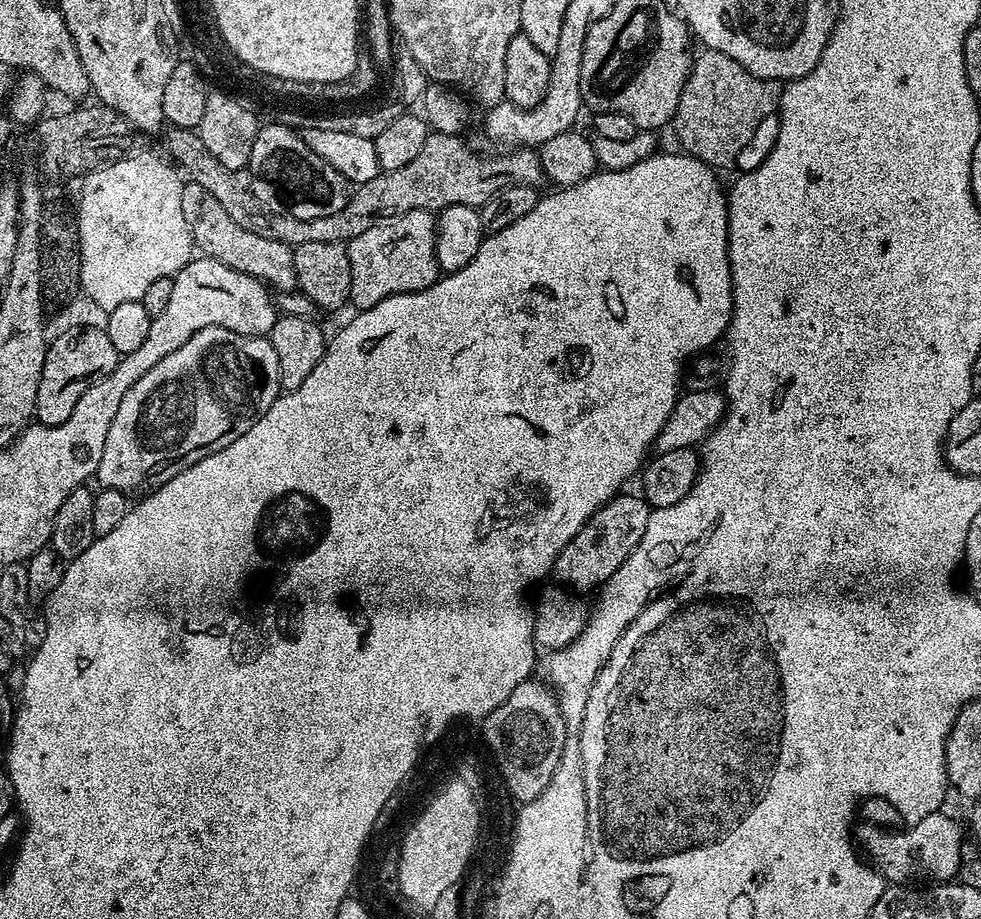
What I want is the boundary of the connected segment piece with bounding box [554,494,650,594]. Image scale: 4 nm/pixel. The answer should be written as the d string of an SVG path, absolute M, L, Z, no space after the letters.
M618 494L610 502L606 502L593 516L591 516L574 534L574 538L558 554L554 576L561 585L567 586L578 594L589 594L599 589L622 562L642 542L642 533L646 530L646 522L650 505L643 495L624 496Z

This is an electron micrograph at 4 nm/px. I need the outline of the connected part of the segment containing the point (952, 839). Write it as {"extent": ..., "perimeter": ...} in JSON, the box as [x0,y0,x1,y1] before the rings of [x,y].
{"extent":[854,811,964,886],"perimeter":[[[939,811],[915,821],[907,828],[909,829],[906,832],[902,830],[891,831],[888,828],[862,822],[855,827],[854,838],[857,845],[866,854],[867,852],[872,854],[872,857],[870,857],[871,863],[880,872],[885,881],[889,883],[900,886],[911,883],[913,877],[924,878],[930,875],[935,876],[932,878],[938,882],[948,882],[955,879],[964,860],[964,854],[962,854],[962,830],[957,822],[946,815],[946,812]]]}

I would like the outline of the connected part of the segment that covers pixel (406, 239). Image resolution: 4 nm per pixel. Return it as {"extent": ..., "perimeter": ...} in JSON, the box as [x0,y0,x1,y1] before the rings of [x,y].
{"extent":[346,208,441,310],"perimeter":[[[426,208],[385,218],[349,240],[346,247],[350,258],[350,304],[356,310],[372,308],[391,296],[426,290],[441,275],[436,261],[436,216]]]}

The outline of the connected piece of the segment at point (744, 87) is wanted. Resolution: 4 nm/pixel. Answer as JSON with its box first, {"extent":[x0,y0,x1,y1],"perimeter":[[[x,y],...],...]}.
{"extent":[671,48,782,170],"perimeter":[[[704,48],[701,56],[692,61],[692,71],[688,73],[682,86],[682,98],[678,98],[678,110],[672,115],[671,131],[676,131],[676,140],[683,151],[695,160],[701,160],[713,170],[728,168],[736,160],[736,155],[752,140],[752,135],[760,128],[760,123],[780,106],[782,84],[779,80],[763,80],[750,70],[746,70],[734,58],[713,48]]]}

